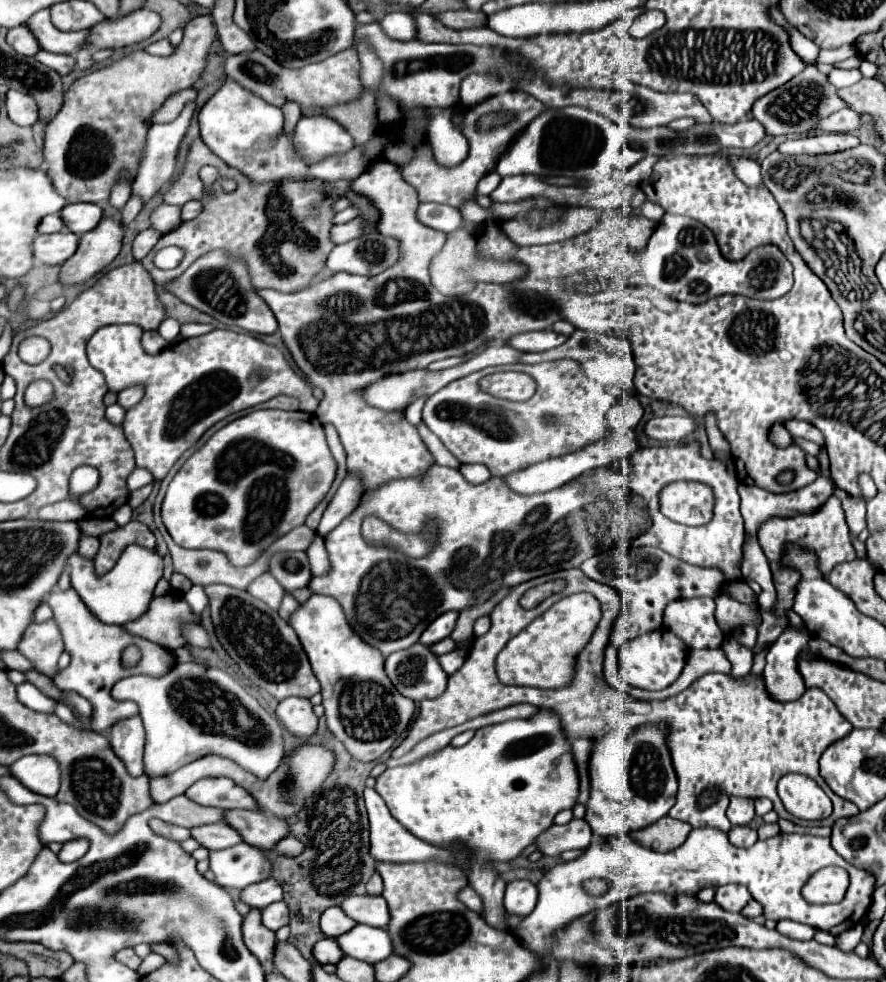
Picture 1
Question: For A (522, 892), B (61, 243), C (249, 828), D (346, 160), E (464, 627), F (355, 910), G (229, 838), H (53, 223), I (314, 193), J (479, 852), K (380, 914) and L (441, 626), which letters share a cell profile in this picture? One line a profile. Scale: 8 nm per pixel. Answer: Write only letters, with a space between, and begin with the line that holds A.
A
B
C
D
E
F K
G
H
I
J
L

